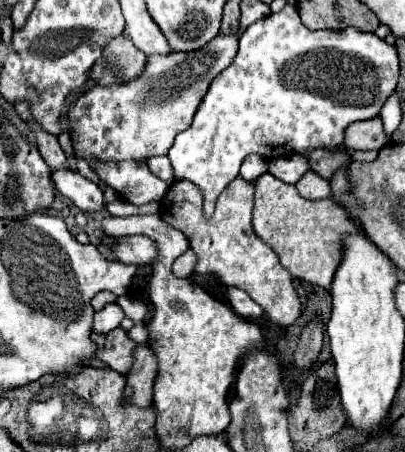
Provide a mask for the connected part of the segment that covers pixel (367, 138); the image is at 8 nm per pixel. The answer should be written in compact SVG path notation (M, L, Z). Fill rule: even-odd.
M380 118L354 122L350 124L350 128L346 128L344 146L348 150L380 150L386 144L388 144L388 136L384 134Z

